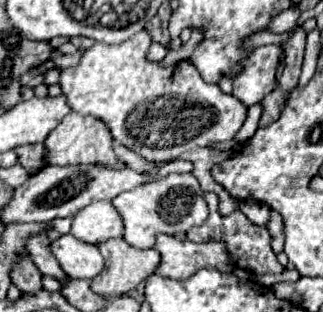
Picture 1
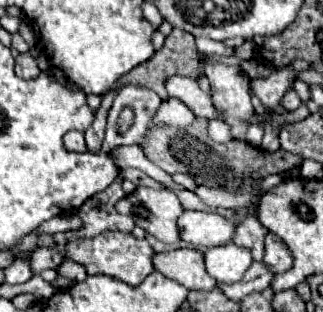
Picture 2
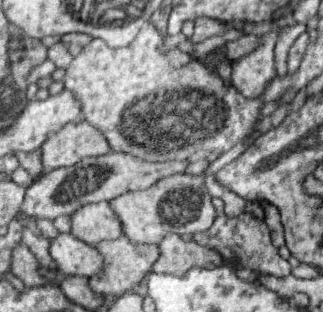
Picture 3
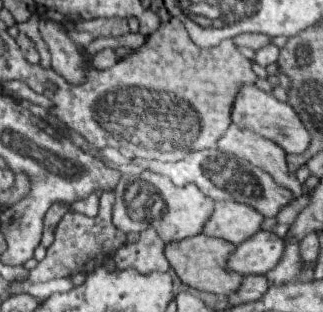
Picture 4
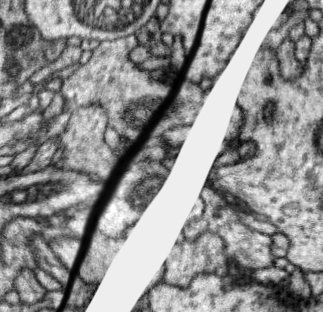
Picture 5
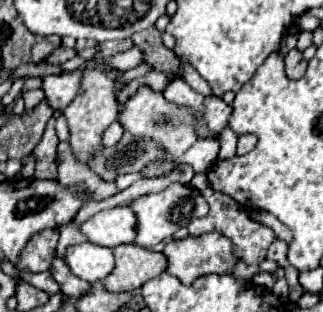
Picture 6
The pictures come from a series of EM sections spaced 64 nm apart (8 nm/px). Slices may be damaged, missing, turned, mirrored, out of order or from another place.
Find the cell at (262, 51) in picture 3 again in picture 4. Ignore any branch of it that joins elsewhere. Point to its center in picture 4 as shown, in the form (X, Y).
(65, 56)

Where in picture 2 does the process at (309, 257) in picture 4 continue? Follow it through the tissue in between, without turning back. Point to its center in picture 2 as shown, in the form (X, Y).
(286, 302)

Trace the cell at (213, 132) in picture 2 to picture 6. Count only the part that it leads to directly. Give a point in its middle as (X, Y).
(115, 133)

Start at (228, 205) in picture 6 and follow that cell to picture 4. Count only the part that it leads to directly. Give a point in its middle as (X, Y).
(79, 243)

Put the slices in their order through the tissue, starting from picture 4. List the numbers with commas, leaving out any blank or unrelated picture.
4, 3, 1, 5, 6, 2

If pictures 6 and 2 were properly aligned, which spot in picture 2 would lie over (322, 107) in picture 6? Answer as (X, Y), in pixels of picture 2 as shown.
(0, 107)

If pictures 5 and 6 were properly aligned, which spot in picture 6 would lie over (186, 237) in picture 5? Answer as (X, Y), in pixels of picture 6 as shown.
(191, 236)

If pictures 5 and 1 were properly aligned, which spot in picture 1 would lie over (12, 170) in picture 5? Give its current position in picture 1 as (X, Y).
(23, 172)

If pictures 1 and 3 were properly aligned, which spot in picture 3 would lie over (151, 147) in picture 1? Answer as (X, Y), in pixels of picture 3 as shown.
(152, 147)

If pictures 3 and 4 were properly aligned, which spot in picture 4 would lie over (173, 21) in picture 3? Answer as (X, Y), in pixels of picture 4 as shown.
(150, 24)

